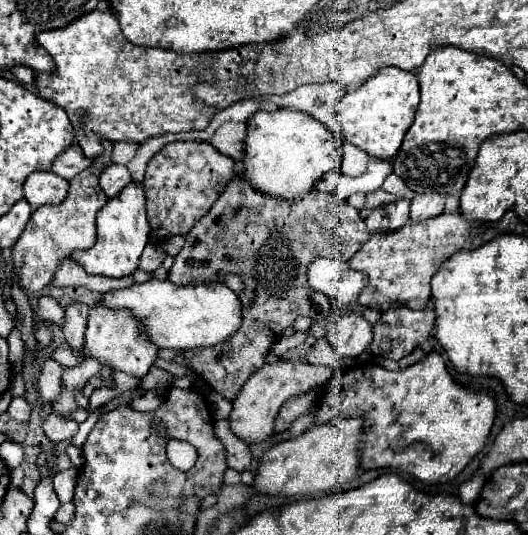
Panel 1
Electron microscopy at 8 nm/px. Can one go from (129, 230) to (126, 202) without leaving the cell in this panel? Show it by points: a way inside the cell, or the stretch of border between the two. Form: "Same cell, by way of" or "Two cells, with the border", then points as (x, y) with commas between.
Same cell, by way of (129, 216)

